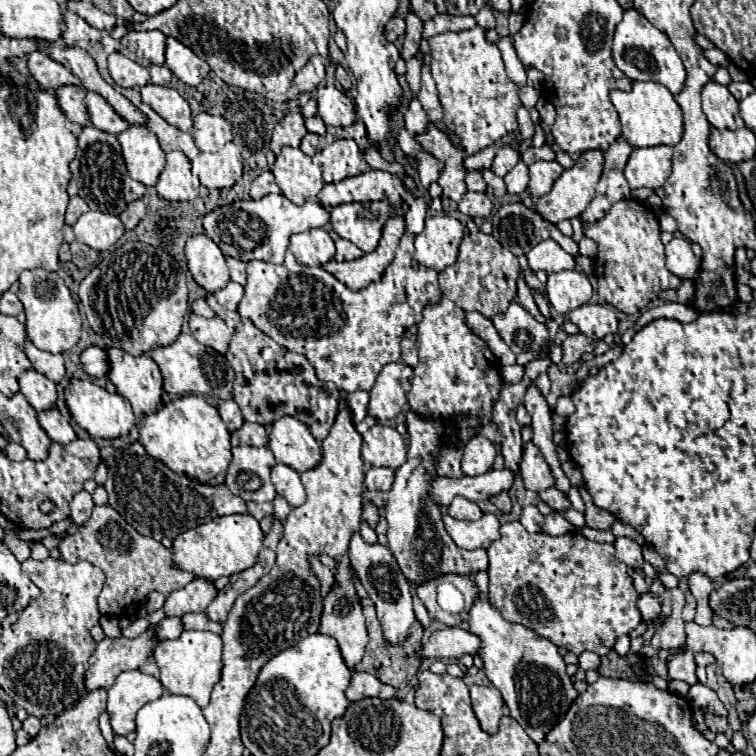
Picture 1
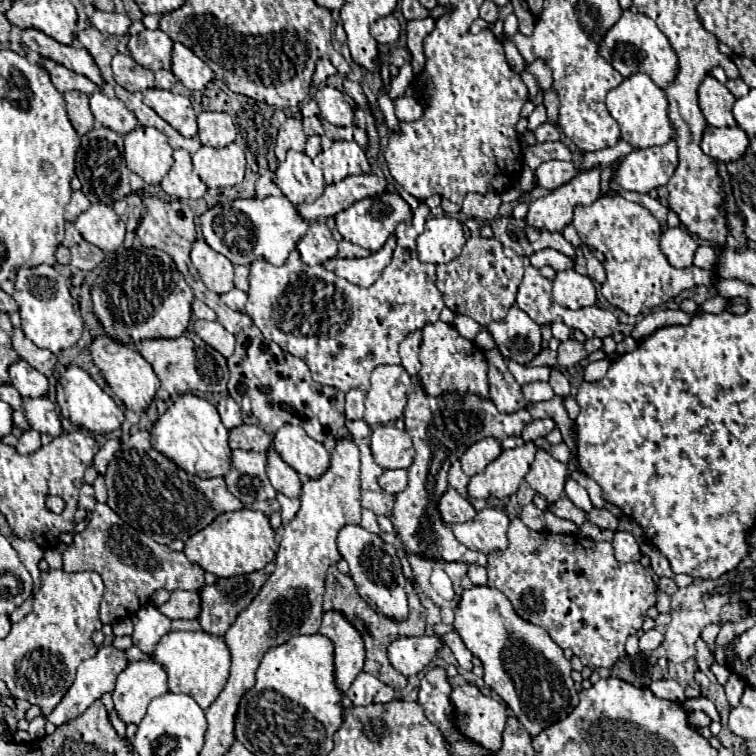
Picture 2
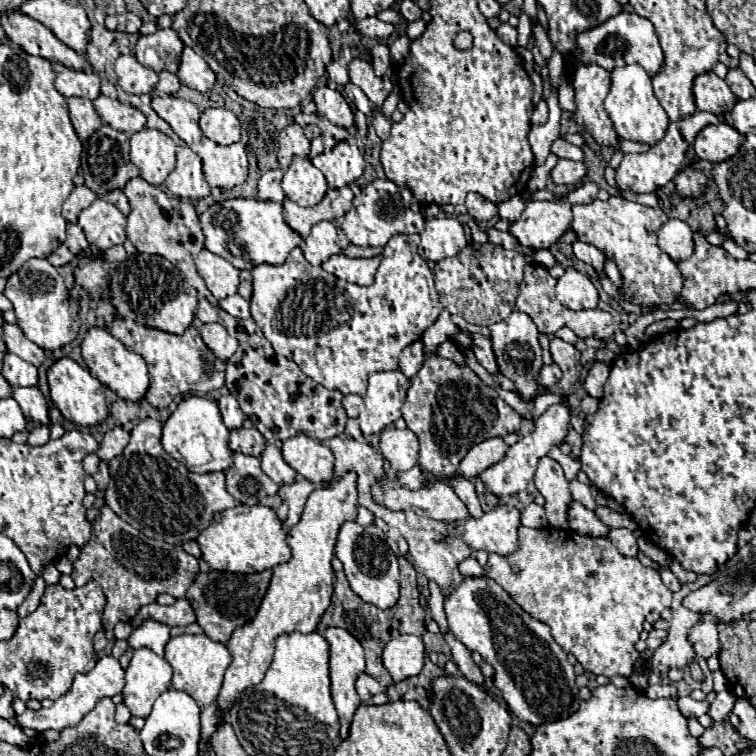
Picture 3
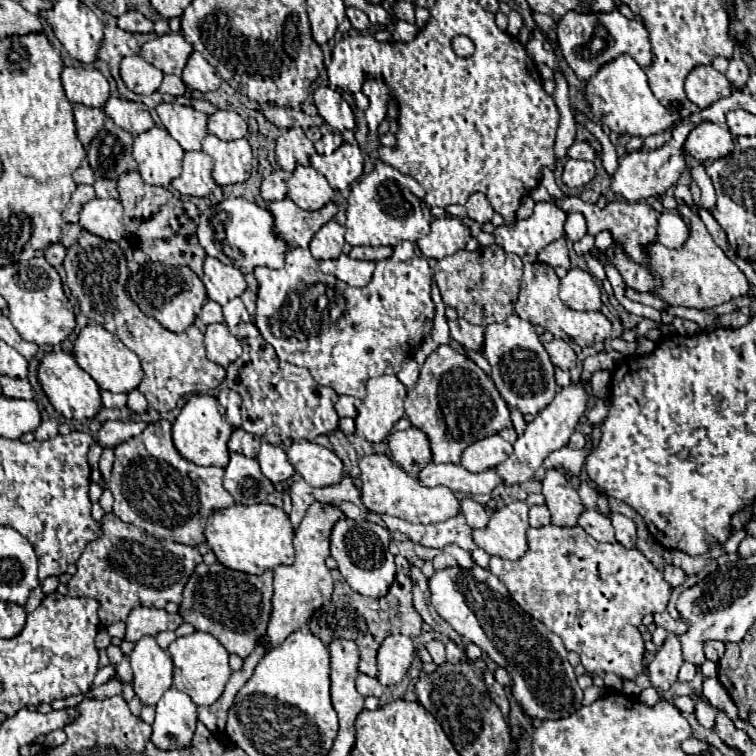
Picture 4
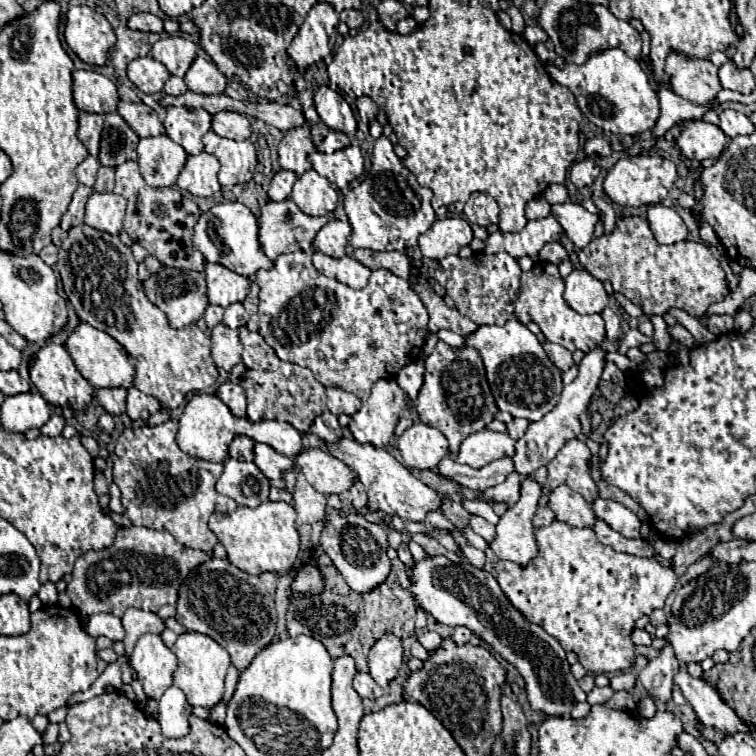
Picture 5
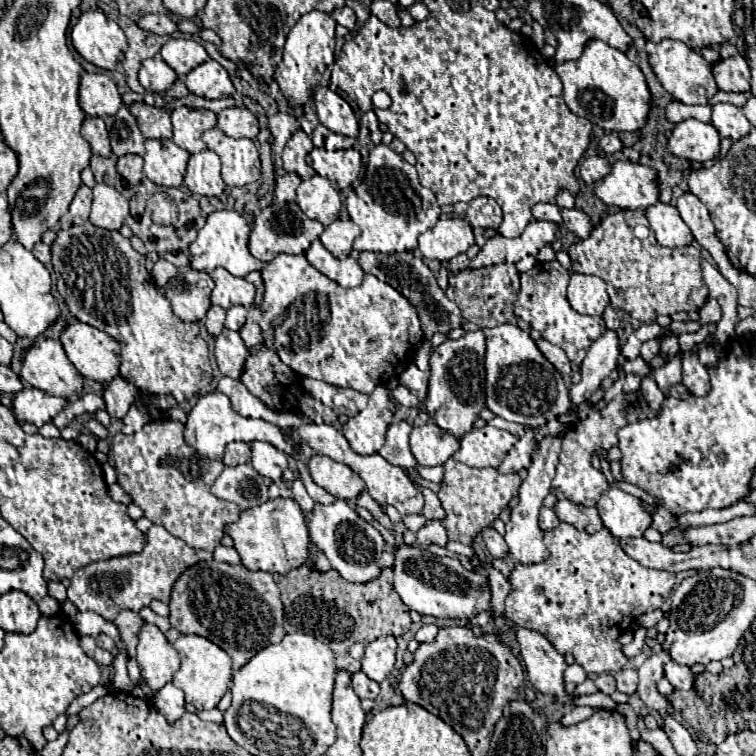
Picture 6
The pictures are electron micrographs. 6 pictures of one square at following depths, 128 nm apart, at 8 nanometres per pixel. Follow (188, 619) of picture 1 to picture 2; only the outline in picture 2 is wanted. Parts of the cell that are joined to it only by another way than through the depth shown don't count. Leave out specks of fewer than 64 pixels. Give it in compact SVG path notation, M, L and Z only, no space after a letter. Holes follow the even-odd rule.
M172 620L172 631L199 631L200 624L196 620Z

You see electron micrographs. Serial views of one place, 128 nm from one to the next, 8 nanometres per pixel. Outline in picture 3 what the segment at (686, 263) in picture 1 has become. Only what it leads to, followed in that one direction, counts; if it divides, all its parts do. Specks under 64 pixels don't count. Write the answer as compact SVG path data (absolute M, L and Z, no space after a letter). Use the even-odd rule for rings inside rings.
M670 218L658 232L658 246L674 260L682 262L694 254L694 240L692 240L692 228L678 220ZM726 238L720 246L724 248L732 257L736 259L747 259L749 254L731 238Z

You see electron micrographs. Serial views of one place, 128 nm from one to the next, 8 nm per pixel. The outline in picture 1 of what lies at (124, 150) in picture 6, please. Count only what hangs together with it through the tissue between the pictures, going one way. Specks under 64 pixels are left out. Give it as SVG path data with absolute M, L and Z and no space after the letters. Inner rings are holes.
M86 126L78 136L78 152L76 158L70 162L70 170L72 178L80 188L80 198L90 206L90 210L100 210L118 216L128 208L128 204L142 198L146 192L144 184L130 178L116 136L102 132L94 126Z

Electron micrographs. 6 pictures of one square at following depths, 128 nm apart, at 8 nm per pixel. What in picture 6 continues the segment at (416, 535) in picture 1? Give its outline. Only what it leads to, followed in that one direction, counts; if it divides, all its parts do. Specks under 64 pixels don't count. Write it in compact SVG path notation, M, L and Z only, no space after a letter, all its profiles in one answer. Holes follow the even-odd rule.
M474 330L460 340L446 340L430 356L430 384L424 404L432 422L458 440L472 430L474 422L480 418L478 414L486 408L484 352L486 352L484 334L482 330Z

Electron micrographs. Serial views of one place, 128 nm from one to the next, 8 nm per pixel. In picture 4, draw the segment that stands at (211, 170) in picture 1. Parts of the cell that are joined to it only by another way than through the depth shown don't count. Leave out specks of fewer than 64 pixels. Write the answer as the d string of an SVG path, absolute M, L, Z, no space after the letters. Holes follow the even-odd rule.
M206 134L206 138L202 140L202 152L212 156L214 160L212 178L218 186L230 186L250 178L252 150L248 140L242 138L222 142L214 134Z

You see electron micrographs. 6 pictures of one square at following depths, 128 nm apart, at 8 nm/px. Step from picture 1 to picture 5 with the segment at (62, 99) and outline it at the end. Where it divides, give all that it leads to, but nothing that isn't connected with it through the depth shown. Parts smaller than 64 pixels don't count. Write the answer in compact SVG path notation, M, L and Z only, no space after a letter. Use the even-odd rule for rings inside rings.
M80 112L78 114L78 140L86 146L86 150L96 158L98 156L98 146L100 146L100 132L104 124L102 114L90 114L90 112Z

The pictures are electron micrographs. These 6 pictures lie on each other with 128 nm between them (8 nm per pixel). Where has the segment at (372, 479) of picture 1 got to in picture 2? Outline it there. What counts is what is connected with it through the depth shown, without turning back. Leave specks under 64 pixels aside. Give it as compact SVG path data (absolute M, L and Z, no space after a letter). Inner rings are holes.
M384 470L380 476L380 488L390 494L398 494L408 484L408 472L406 470Z

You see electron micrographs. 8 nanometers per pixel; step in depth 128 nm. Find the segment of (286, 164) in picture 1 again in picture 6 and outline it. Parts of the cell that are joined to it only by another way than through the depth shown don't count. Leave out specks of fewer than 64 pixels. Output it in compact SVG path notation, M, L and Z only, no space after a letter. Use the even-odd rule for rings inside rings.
M316 174L302 180L302 184L296 188L296 204L308 218L328 226L338 218L342 200L338 190L332 188L330 180Z

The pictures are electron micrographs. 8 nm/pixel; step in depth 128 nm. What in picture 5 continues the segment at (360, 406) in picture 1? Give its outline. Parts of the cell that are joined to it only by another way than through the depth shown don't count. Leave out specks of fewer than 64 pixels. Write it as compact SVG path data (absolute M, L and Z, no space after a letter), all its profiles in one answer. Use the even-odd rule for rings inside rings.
M328 388L326 396L328 396L328 408L336 416L340 416L340 414L352 416L360 408L360 400L354 394L344 392L340 388Z

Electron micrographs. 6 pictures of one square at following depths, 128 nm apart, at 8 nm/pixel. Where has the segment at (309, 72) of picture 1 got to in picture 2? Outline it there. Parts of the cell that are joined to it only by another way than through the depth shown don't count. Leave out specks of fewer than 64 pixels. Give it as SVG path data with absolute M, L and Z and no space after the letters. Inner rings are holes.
M319 59L316 63L316 70L314 70L314 76L312 76L312 84L318 86L322 84L328 76L336 75L338 71L331 62L327 59Z

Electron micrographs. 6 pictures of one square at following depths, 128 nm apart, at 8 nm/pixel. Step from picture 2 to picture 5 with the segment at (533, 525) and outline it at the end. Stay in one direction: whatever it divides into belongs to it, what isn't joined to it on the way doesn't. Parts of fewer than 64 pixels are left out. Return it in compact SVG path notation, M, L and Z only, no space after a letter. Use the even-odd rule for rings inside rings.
M538 506L536 514L534 514L534 526L540 528L540 526L548 526L554 522L554 512L548 508L548 506Z

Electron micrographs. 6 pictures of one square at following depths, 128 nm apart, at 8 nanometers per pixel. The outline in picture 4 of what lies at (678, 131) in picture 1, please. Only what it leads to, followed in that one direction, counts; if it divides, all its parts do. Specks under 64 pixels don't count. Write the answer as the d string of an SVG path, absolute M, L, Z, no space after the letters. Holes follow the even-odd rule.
M626 54L620 58L604 64L596 76L592 76L586 86L584 86L586 98L590 102L592 114L612 132L616 134L628 134L628 136L638 136L646 138L650 134L660 134L668 130L678 118L678 112L666 110L652 94L648 86L646 72Z

